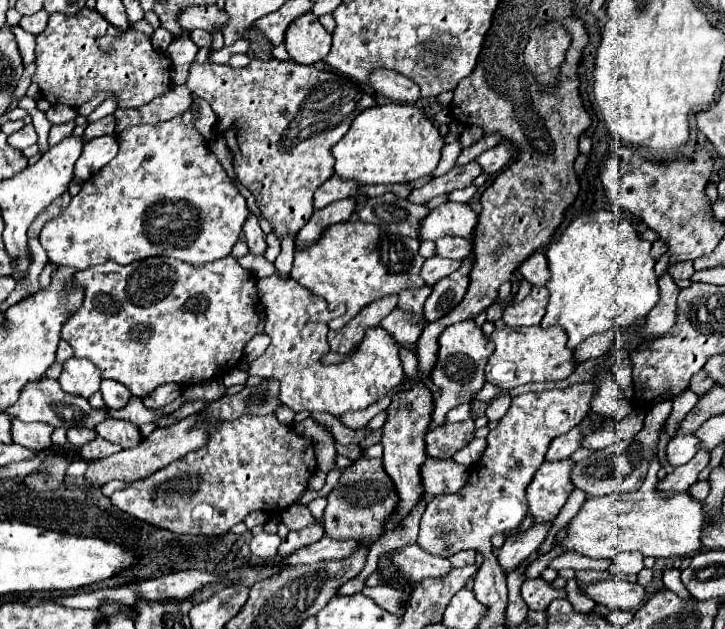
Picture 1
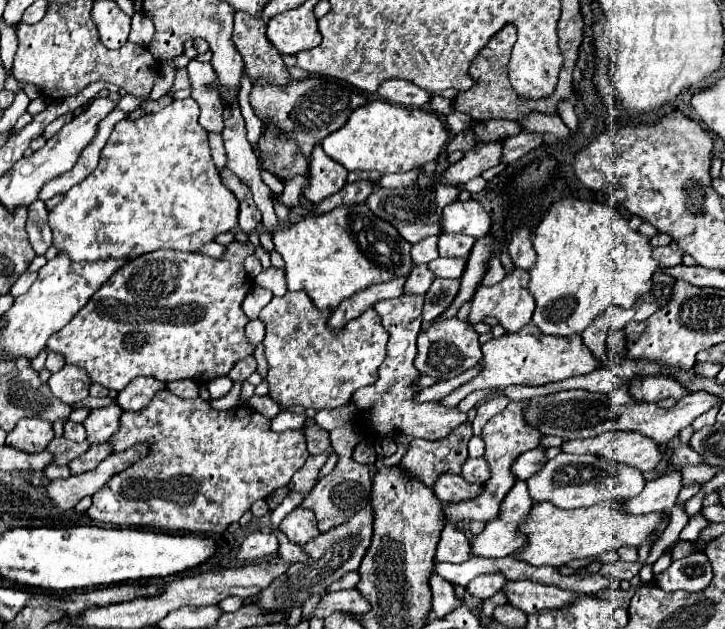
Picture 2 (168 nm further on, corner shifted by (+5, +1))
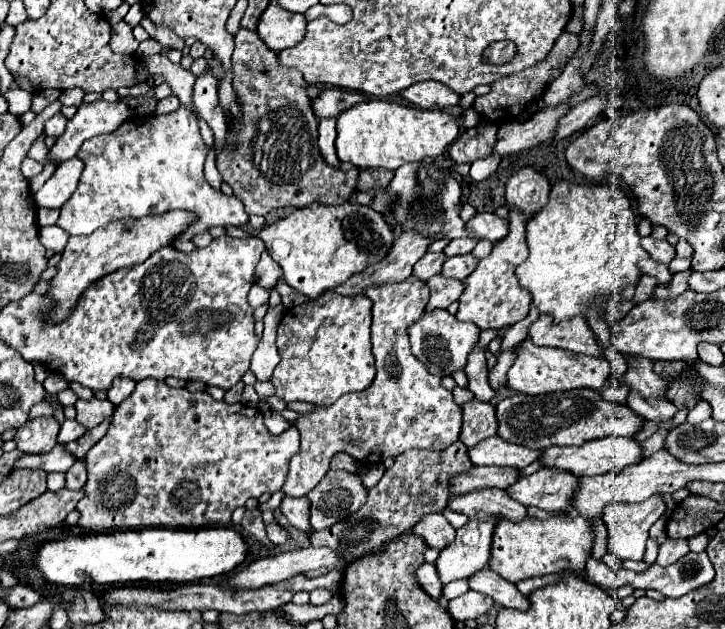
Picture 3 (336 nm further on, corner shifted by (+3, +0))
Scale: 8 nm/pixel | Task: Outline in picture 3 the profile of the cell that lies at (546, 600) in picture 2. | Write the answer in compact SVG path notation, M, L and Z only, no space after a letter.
M482 569L470 577L470 589L490 595L498 605L510 609L528 609L530 601L528 595L520 593L512 581L506 581L492 569Z

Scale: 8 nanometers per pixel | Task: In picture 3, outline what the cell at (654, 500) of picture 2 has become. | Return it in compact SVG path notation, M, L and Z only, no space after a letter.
M654 493L642 503L610 503L604 513L604 523L608 527L608 547L614 551L620 559L634 559L642 561L646 551L646 539L648 529L658 521L666 511L666 503L662 499L662 493Z

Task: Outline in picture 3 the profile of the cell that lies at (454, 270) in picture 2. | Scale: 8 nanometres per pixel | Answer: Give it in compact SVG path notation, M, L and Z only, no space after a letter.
M468 253L468 255L456 255L456 257L450 257L444 261L442 265L442 275L444 277L450 277L450 279L458 279L458 281L464 281L478 265L478 259Z

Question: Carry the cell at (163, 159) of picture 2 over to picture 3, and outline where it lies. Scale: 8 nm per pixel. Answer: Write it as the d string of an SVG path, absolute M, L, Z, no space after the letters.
M180 105L180 109L166 115L136 117L134 121L120 125L114 133L100 135L94 137L92 141L86 141L78 157L84 161L86 167L82 171L74 195L64 203L64 209L60 209L60 219L56 223L68 235L90 235L100 225L118 219L140 219L146 215L162 215L174 209L192 211L196 215L194 223L190 223L188 229L180 233L174 241L190 241L194 235L206 233L212 227L228 227L228 225L242 227L248 223L248 215L244 213L242 201L236 195L226 195L222 191L216 191L204 179L204 161L208 157L208 147L200 137L198 117L190 107Z

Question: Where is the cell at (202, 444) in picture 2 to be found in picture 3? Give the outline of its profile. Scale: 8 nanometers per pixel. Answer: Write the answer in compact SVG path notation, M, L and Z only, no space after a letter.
M138 381L134 393L122 401L112 417L108 433L88 451L86 455L86 469L88 469L88 481L84 485L86 497L80 499L78 511L80 511L80 521L78 525L84 527L86 531L106 531L106 529L146 529L146 527L170 527L170 529L198 529L198 527L228 527L232 521L232 511L236 507L246 505L248 499L260 497L262 493L276 493L282 489L286 477L288 477L288 463L290 459L300 453L300 433L292 425L280 435L272 435L264 421L262 413L254 411L254 415L246 415L240 411L240 403L228 405L224 401L212 399L206 391L202 393L192 393L188 389L172 389L164 381Z

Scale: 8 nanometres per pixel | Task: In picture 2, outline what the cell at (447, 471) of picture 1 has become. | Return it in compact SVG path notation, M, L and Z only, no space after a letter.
M444 474L434 484L434 494L438 496L442 504L474 500L474 496L478 496L478 490L482 490L482 486L470 484L462 476L456 476L456 474Z

